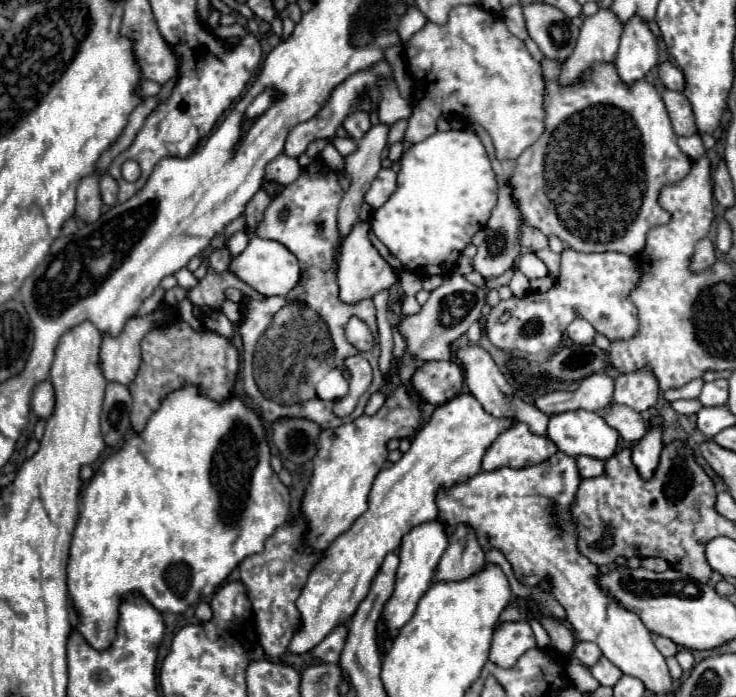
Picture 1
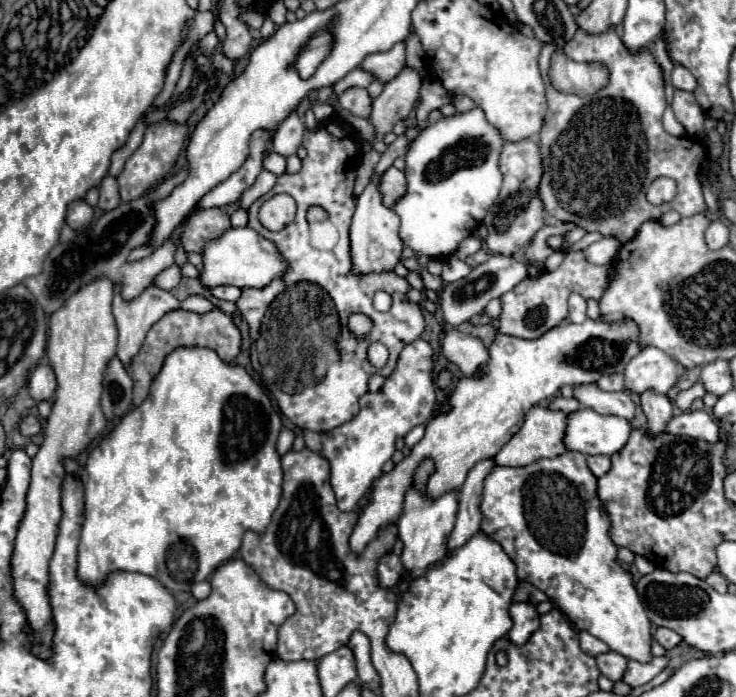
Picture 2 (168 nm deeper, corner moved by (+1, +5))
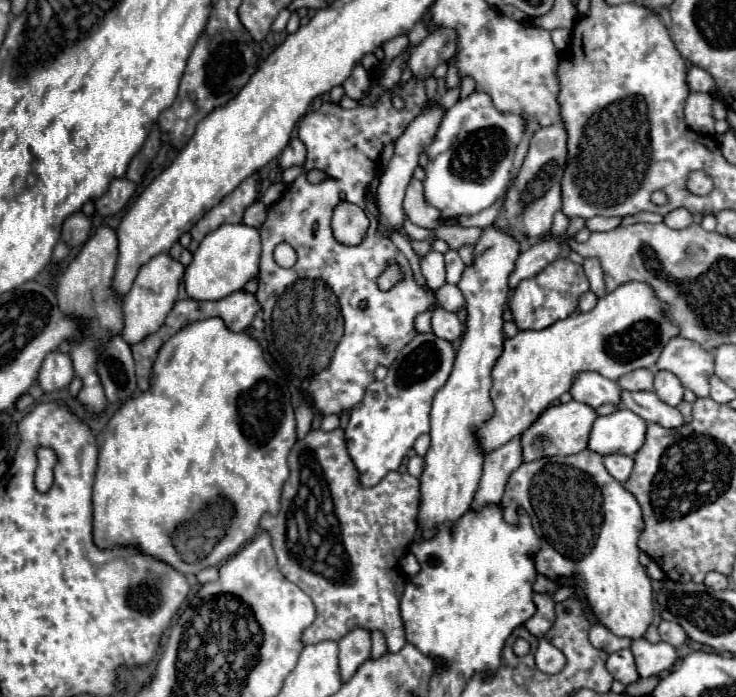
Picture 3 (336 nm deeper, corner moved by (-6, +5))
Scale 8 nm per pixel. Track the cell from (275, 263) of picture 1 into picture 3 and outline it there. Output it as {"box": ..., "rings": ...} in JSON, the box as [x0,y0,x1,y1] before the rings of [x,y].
{"box":[185,223,261,301],"rings":[[[245,223],[239,225],[221,225],[217,231],[205,235],[193,253],[191,263],[185,267],[185,291],[191,299],[197,301],[217,301],[223,299],[259,275],[259,257],[261,257],[261,237],[255,227]]]}

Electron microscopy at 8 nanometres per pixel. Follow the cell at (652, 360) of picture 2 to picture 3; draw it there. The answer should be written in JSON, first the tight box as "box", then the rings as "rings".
{"box":[655,339,713,397],"rings":[[[671,339],[655,369],[675,373],[683,387],[691,389],[697,397],[709,397],[709,377],[713,375],[713,351],[705,351],[691,339]]]}

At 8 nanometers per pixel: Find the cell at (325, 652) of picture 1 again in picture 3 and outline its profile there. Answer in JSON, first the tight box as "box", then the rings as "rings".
{"box":[261,427,419,653],"rings":[[[341,427],[333,429],[333,431],[321,431],[321,429],[311,429],[303,439],[299,439],[291,453],[289,453],[289,467],[291,467],[291,475],[283,487],[283,497],[281,497],[281,509],[277,515],[263,515],[261,517],[261,529],[263,531],[269,531],[269,535],[273,537],[273,547],[275,547],[275,553],[277,553],[277,561],[279,561],[279,569],[281,573],[293,581],[299,589],[303,589],[315,603],[315,609],[317,609],[317,619],[313,621],[313,625],[303,633],[303,643],[305,645],[311,645],[311,643],[319,643],[319,641],[325,641],[325,639],[341,639],[345,633],[347,633],[347,625],[349,625],[349,631],[355,629],[355,627],[365,627],[369,631],[383,631],[385,637],[387,637],[387,647],[391,653],[397,653],[403,645],[405,645],[405,629],[403,629],[403,621],[401,621],[401,613],[399,613],[399,603],[401,603],[401,595],[403,595],[403,589],[405,589],[405,579],[401,577],[399,573],[399,567],[397,567],[397,577],[395,577],[395,553],[397,553],[397,565],[399,565],[399,559],[403,557],[407,545],[413,541],[413,535],[415,535],[415,529],[417,529],[417,523],[415,523],[415,517],[417,517],[417,511],[419,511],[419,479],[417,477],[411,477],[409,473],[399,473],[399,471],[391,471],[387,473],[379,485],[375,487],[363,487],[361,481],[359,481],[359,471],[355,469],[349,453],[347,453],[347,445],[345,445],[345,433]]]}

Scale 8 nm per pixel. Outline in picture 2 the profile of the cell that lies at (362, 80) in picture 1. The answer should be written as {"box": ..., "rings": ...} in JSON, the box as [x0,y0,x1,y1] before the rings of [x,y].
{"box":[272,113,304,157],"rings":[[[292,113],[276,131],[274,141],[272,141],[272,151],[288,157],[294,155],[302,143],[302,135],[304,135],[304,123],[302,119]]]}

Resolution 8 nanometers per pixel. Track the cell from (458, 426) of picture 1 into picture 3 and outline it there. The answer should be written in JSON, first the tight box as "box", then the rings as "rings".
{"box":[479,281,677,453],"rings":[[[633,281],[633,283],[623,283],[615,291],[601,297],[595,309],[591,309],[589,313],[573,311],[573,315],[553,323],[547,329],[519,331],[515,337],[505,339],[505,349],[493,367],[491,401],[495,405],[495,415],[479,431],[479,441],[483,451],[489,453],[505,445],[507,441],[511,441],[515,435],[521,435],[553,401],[557,401],[563,393],[569,391],[575,373],[595,371],[607,379],[617,381],[621,375],[631,373],[635,369],[641,367],[653,369],[653,363],[657,363],[665,343],[669,343],[669,339],[673,337],[677,337],[677,325],[667,319],[667,303],[661,303],[657,299],[649,283]]]}

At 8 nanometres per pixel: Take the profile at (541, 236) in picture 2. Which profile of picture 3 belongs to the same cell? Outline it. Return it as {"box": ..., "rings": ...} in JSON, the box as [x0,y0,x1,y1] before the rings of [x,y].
{"box":[587,217,623,231],"rings":[[[593,217],[587,221],[587,229],[589,231],[611,231],[621,221],[623,221],[623,217]]]}

